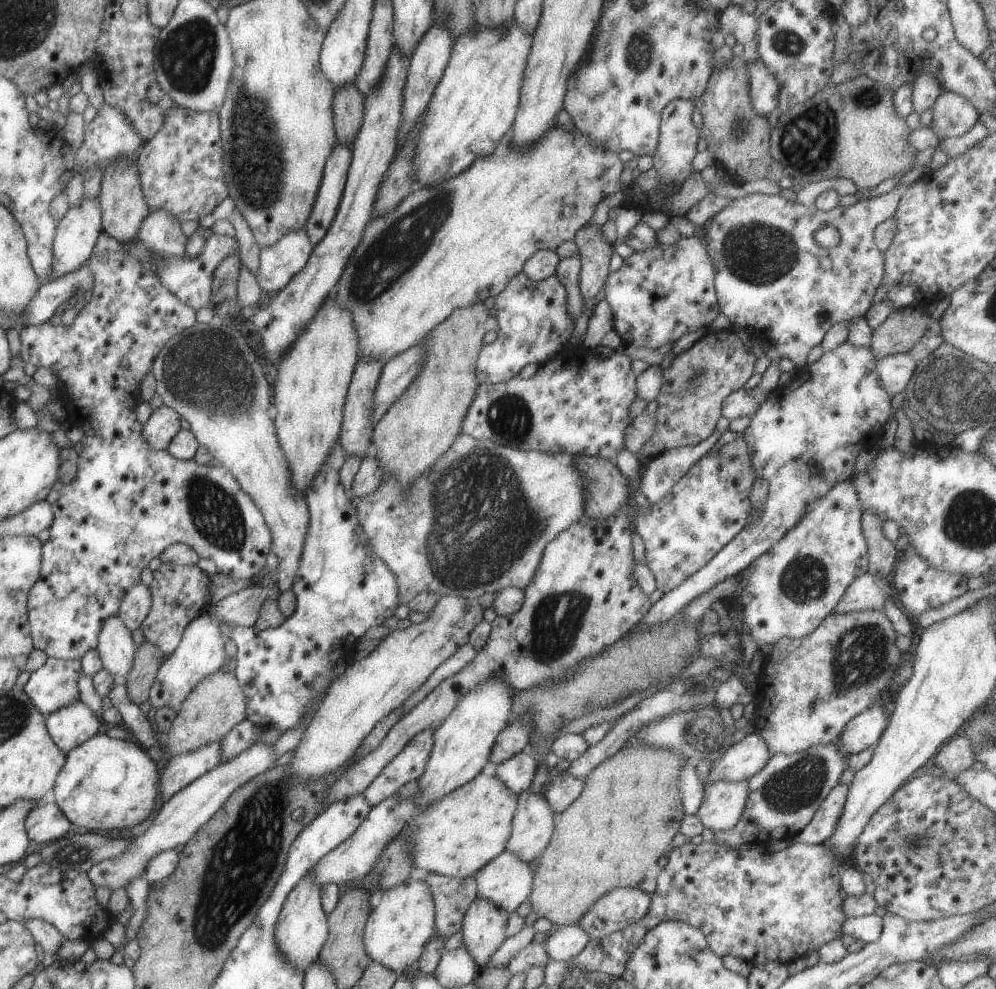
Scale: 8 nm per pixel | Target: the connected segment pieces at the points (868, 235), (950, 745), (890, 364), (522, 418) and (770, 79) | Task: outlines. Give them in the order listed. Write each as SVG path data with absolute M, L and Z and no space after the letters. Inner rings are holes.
M897 184L897 187L898 188L895 187L890 192L877 196L876 198L861 199L853 204L853 206L848 206L846 208L838 205L836 208L829 211L818 210L814 205L803 206L796 202L789 202L789 200L785 200L785 198L779 195L748 194L743 196L743 198L730 200L727 206L719 210L719 212L711 218L700 233L701 235L703 234L703 240L706 242L703 246L705 246L707 255L715 270L714 290L720 312L727 317L731 326L741 327L752 336L770 342L771 348L777 350L782 358L787 358L794 365L795 369L802 369L806 365L809 352L823 341L825 334L835 324L842 321L849 322L858 317L864 317L865 312L872 306L875 289L884 276L884 254L875 247L872 240L873 232L877 224L884 222L894 214L901 194L908 186L898 186ZM829 224L835 226L840 240L835 248L824 250L815 245L813 234L820 227Z
M955 735L934 756L935 769L959 775L976 761L971 742L963 735Z
M896 353L875 360L881 389L889 397L892 398L906 388L916 366L908 353Z
M579 346L579 348L563 348L554 355L549 362L545 362L543 365L538 366L537 372L527 378L527 380L520 379L517 375L513 376L510 380L501 383L484 383L478 384L473 401L469 404L468 410L466 411L465 419L462 423L461 431L472 437L474 440L488 441L495 445L502 445L503 447L510 447L511 449L521 451L538 451L545 452L547 455L553 455L556 457L577 457L580 455L584 456L595 456L603 458L604 460L613 462L614 459L619 455L619 452L624 450L624 429L632 422L629 418L629 406L635 400L636 396L636 375L630 366L630 360L627 356L617 354L613 351L610 356L601 357L595 352L585 346Z
M759 60L746 64L746 72L751 107L761 120L761 117L767 117L778 106L779 86L769 70Z

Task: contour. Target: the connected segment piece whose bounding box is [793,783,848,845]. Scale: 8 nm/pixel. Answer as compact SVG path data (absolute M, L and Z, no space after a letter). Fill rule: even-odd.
M838 783L817 808L811 821L793 839L793 842L819 845L834 832L846 800L848 787Z

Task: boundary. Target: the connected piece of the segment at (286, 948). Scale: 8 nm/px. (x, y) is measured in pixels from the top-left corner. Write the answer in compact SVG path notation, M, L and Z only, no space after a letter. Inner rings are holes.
M311 871L306 873L289 892L279 912L274 938L285 961L302 973L318 958L328 936L328 923L321 907L321 886L314 883Z

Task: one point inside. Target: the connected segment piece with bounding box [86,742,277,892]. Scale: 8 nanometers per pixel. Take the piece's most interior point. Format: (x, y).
(180, 817)

